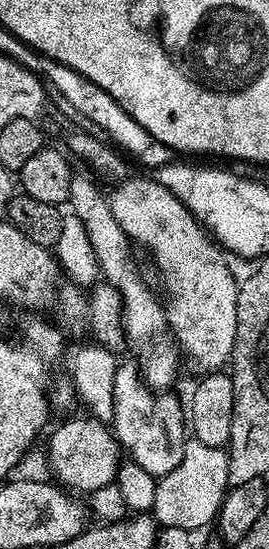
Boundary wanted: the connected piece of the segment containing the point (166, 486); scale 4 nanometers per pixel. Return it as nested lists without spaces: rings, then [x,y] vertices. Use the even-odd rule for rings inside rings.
[[[196,441],[184,442],[174,469],[156,482],[153,516],[163,527],[193,530],[198,526],[212,526],[227,495],[227,453],[222,447],[210,448]]]

